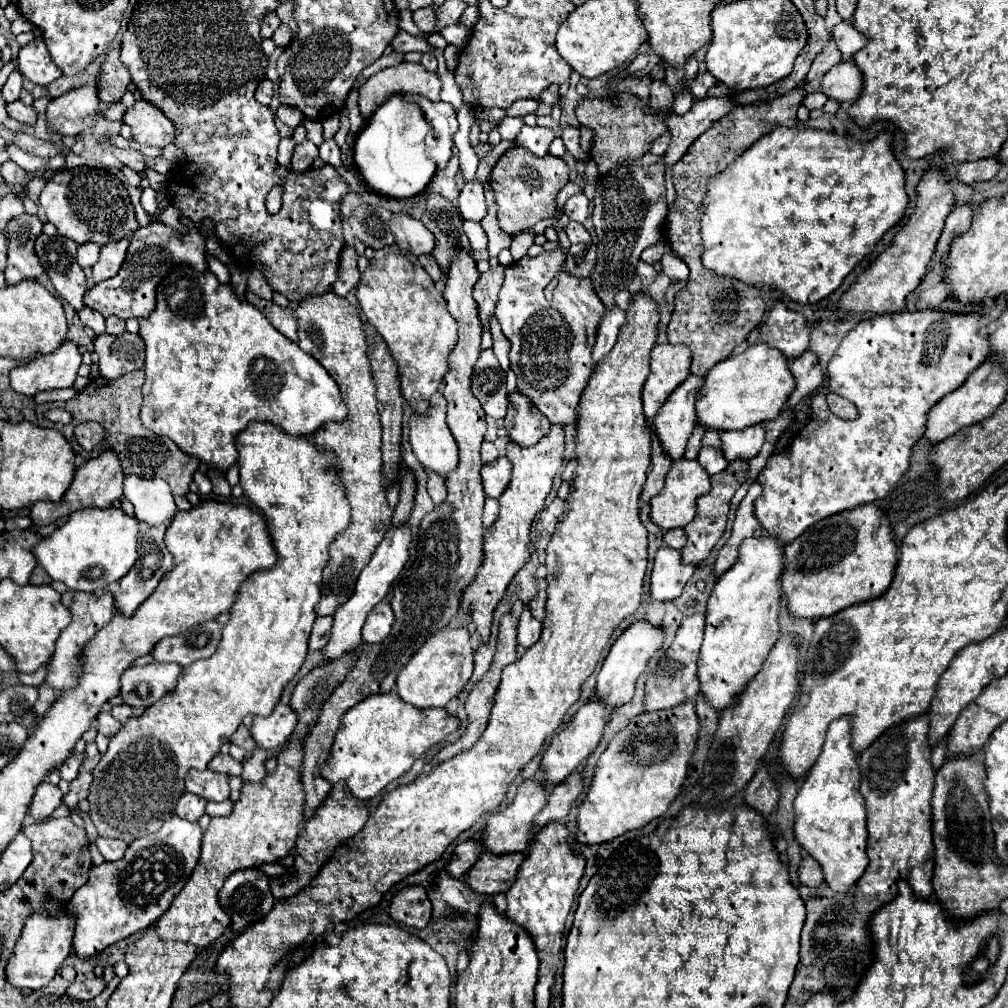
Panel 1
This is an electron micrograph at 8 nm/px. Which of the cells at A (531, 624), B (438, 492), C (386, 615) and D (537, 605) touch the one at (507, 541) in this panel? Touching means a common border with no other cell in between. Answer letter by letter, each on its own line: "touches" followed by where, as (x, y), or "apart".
A: apart
B: apart
C: apart
D: apart

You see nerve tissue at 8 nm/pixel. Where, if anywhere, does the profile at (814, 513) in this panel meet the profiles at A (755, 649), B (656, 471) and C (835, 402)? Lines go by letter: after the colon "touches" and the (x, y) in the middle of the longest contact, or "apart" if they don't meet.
A: touches (775, 537)
B: apart
C: touches (846, 399)

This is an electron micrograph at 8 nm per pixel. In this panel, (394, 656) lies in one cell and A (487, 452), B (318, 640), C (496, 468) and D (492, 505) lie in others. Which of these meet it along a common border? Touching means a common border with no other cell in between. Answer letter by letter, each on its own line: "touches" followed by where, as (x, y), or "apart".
A: touches (479, 454)
B: apart
C: touches (481, 482)
D: touches (481, 514)

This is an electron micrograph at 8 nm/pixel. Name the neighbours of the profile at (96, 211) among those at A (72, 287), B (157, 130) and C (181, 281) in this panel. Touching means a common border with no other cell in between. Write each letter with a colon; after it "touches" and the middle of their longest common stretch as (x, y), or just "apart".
A: touches (69, 239)
B: apart
C: apart

